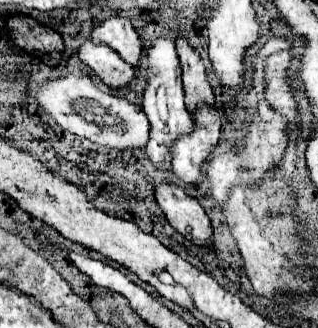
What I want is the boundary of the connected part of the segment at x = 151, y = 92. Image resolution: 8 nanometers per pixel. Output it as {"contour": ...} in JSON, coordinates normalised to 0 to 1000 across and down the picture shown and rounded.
{"contour":[[[494,113],[487,131],[462,149],[456,168],[456,198],[462,198],[462,265],[450,284],[450,338],[469,357],[475,375],[475,424],[456,448],[456,466],[469,491],[500,515],[500,521],[538,521],[538,442],[601,405],[607,369],[601,351],[582,332],[575,314],[575,253],[569,253],[569,198],[550,149],[550,125],[538,113]]]}

